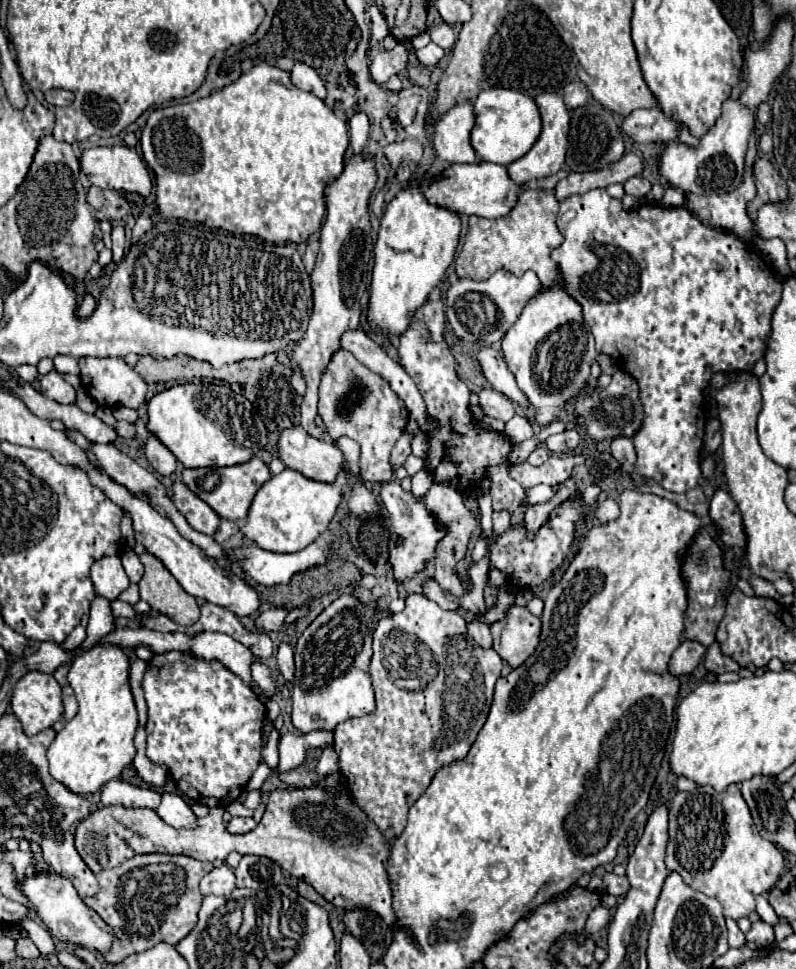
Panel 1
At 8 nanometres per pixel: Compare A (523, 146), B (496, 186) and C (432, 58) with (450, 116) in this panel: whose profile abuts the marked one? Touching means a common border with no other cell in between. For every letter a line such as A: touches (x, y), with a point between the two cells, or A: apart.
A: touches (471, 131)
B: touches (465, 163)
C: apart

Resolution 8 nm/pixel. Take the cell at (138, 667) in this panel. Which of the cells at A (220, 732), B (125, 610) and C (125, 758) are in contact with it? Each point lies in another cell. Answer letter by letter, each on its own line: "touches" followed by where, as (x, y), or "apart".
A: touches (144, 694)
B: apart
C: touches (132, 694)

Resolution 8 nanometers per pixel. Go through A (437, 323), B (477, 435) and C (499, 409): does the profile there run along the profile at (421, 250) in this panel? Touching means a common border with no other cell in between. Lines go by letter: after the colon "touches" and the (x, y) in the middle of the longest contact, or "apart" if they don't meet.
A: touches (424, 302)
B: touches (408, 326)
C: apart

